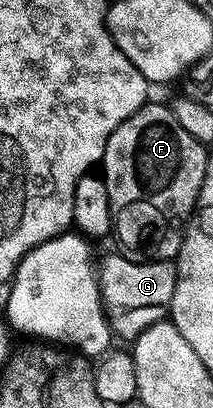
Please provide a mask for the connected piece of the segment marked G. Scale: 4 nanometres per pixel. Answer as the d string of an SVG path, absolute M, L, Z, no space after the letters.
M125 253L110 254L101 259L98 287L102 293L102 306L115 335L127 340L139 338L152 324L163 321L170 313L172 296L176 292L178 267L173 261L136 262Z

